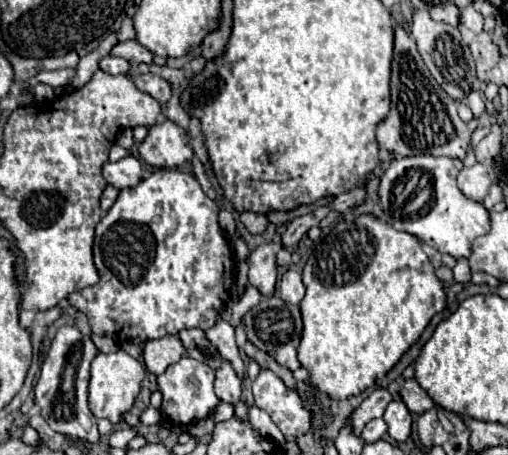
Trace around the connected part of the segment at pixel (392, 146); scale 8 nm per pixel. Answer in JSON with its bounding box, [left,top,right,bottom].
[378,25,480,159]

